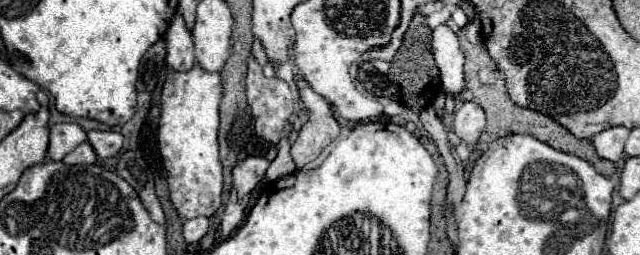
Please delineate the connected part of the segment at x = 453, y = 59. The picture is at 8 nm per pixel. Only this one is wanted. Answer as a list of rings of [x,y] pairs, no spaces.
[[[449,25],[433,29],[433,57],[441,71],[441,85],[447,95],[457,95],[463,89],[463,53],[457,33]]]

